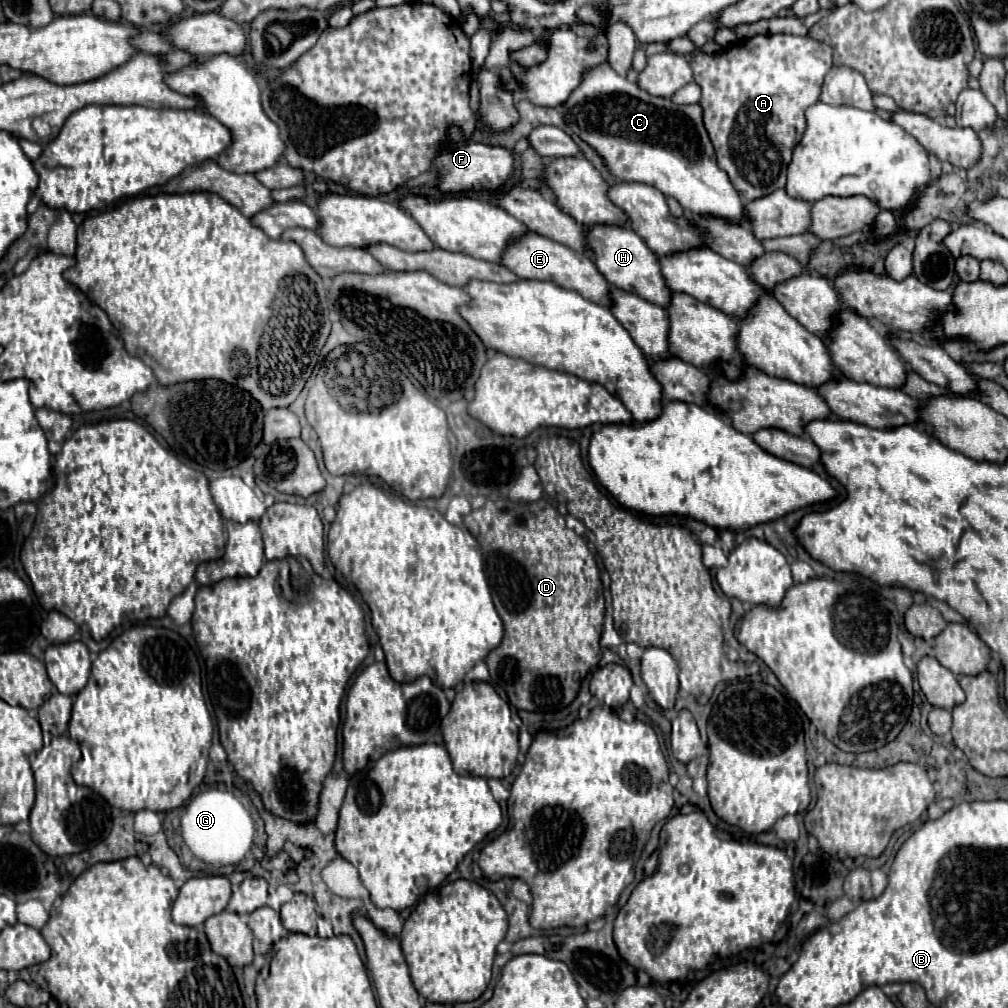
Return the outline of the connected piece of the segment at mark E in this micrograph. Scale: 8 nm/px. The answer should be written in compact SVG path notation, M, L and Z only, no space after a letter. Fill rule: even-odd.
M530 232L522 240L516 240L504 252L502 264L506 268L510 268L512 272L516 272L520 278L526 278L526 280L548 280L548 282L554 282L560 288L580 292L586 300L592 300L592 302L604 304L604 306L612 306L610 284L598 272L594 260L590 256L584 256L582 252L576 252L576 250L564 246L564 244L558 244L558 242L554 242L554 240L546 238L546 236Z

